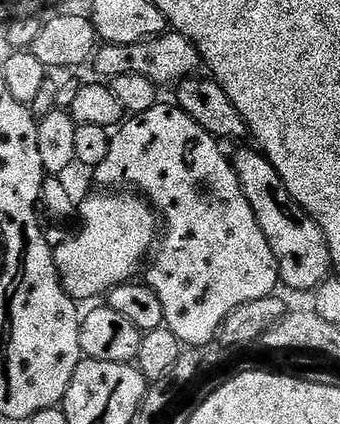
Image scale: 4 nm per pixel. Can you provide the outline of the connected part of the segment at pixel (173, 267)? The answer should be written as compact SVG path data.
M159 104L153 106L148 112L123 121L110 139L108 157L104 159L104 164L95 166L92 170L95 180L102 185L99 187L125 188L127 191L137 192L145 201L150 203L151 207L156 211L157 217L164 223L164 233L161 235L160 245L153 255L153 258L155 257L154 263L152 263L152 258L152 261L149 263L149 266L151 265L150 271L148 271L149 266L145 271L145 274L147 274L144 282L145 285L154 289L156 296L160 296L160 305L164 308L165 329L173 332L182 341L183 347L186 348L206 348L206 345L213 338L215 341L219 337L222 325L238 308L246 304L252 304L254 300L271 297L277 291L274 289L279 289L280 286L276 256L272 256L272 248L268 248L268 240L264 240L264 232L260 232L260 224L256 224L256 216L240 188L240 180L234 171L233 161L228 157L228 154L226 158L225 152L218 146L221 146L219 139L213 138L208 132L204 132L204 128L200 128L200 124L196 124L196 120L192 120L192 116L188 116L188 112L181 110L177 104L170 104L170 106Z

